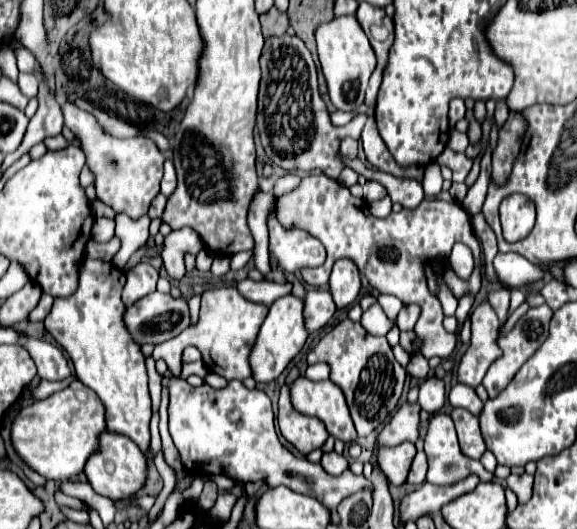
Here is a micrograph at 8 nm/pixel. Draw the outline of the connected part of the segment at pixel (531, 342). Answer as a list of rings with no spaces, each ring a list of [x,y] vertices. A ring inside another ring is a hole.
[[[547,305],[533,307],[533,309],[529,309],[517,321],[517,325],[513,327],[513,331],[509,331],[503,339],[499,339],[499,347],[503,349],[503,355],[491,363],[491,367],[489,367],[489,371],[487,371],[485,379],[483,379],[483,385],[485,385],[485,389],[487,389],[487,393],[489,393],[491,399],[497,397],[509,385],[509,381],[515,377],[515,373],[521,369],[521,365],[529,357],[535,355],[535,351],[539,349],[539,345],[545,343],[545,339],[549,337],[549,321],[551,321],[551,315],[553,315],[553,311]]]

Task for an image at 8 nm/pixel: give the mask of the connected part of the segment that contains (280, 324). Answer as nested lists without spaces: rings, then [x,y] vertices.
[[[285,295],[283,299],[277,299],[271,309],[267,319],[261,325],[259,331],[259,341],[255,343],[255,349],[251,351],[251,369],[253,369],[253,379],[257,383],[269,383],[277,379],[283,369],[289,365],[289,361],[303,349],[309,331],[305,327],[305,301],[295,297],[295,295]]]

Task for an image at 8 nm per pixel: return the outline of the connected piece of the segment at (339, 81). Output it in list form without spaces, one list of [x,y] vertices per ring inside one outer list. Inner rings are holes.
[[[353,15],[335,17],[333,21],[319,25],[319,29],[315,31],[315,39],[317,39],[319,61],[321,61],[323,75],[327,79],[331,103],[341,111],[351,111],[359,107],[365,99],[369,75],[375,71],[377,65],[375,51],[371,49],[371,43],[363,33],[359,21]]]

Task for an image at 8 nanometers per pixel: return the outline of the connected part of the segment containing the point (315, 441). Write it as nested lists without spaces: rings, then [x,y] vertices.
[[[289,385],[281,387],[277,423],[279,423],[281,435],[289,443],[293,443],[303,455],[319,449],[325,443],[325,439],[329,437],[329,433],[327,433],[327,429],[323,429],[321,421],[313,421],[313,417],[307,417],[293,407]]]

